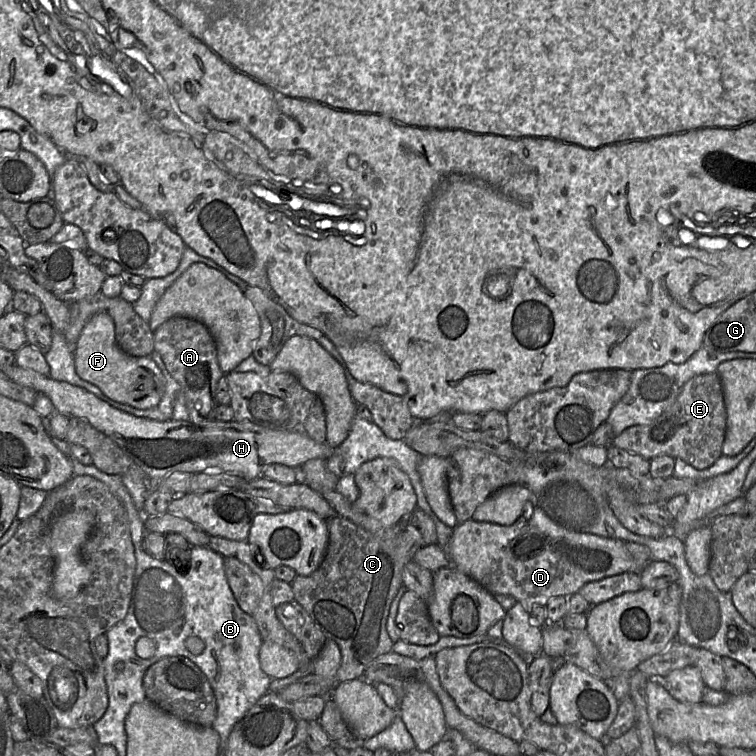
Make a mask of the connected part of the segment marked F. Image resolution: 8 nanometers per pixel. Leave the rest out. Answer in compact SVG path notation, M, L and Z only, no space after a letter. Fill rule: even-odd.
M101 312L89 319L74 347L78 376L97 386L108 398L137 409L159 405L165 392L165 378L150 356L134 357L123 352L115 340L112 317Z

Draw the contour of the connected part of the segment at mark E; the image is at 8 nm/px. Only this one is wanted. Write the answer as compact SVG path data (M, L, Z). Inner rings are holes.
M708 373L687 381L673 404L648 425L634 425L612 439L617 448L642 456L646 460L659 455L680 458L696 469L710 467L722 456L727 413L719 375Z

